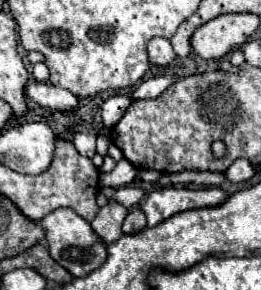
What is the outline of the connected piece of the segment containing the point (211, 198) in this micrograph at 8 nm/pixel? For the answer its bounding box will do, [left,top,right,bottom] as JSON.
[141,188,227,226]

